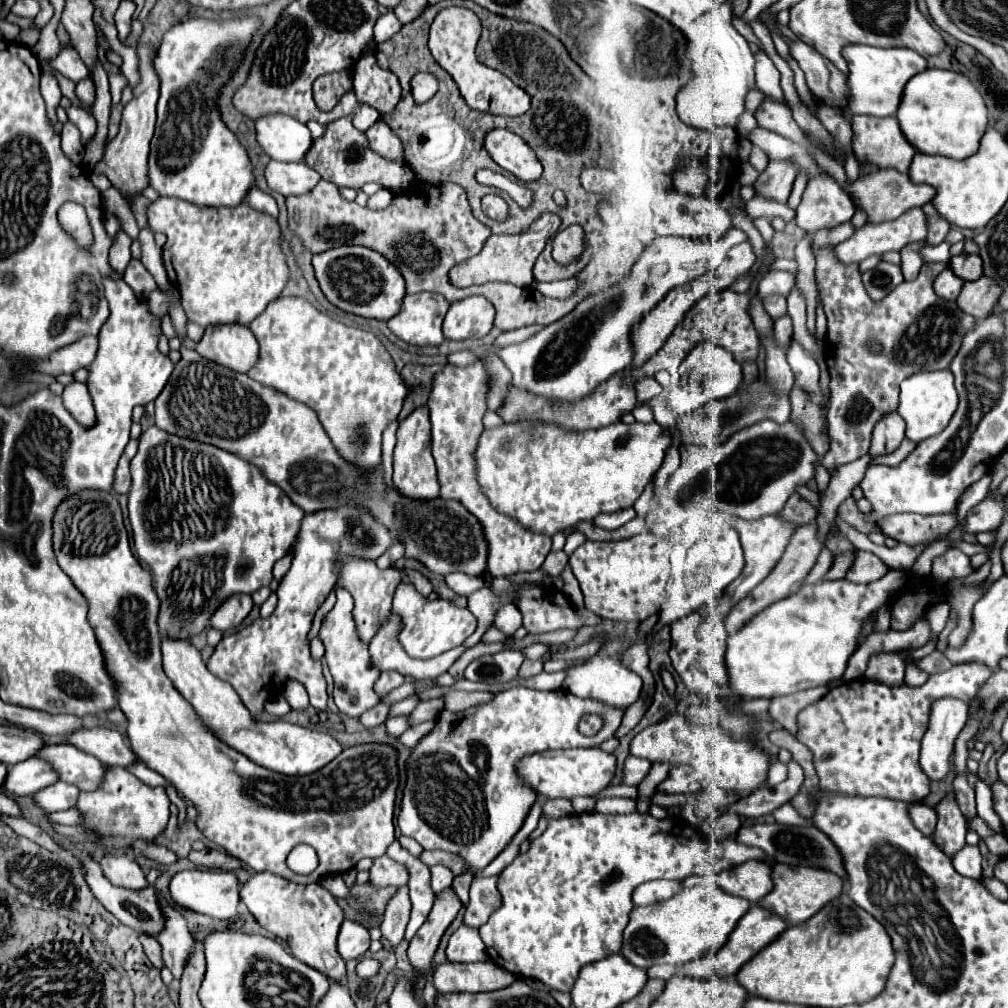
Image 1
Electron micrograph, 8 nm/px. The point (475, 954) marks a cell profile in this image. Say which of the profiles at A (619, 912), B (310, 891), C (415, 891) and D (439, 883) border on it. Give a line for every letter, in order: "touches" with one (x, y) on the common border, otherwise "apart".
A: touches (484, 944)
B: apart
C: apart
D: apart

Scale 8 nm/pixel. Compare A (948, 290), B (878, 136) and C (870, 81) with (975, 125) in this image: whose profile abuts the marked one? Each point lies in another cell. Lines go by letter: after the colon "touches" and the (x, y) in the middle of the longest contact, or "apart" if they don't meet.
A: apart
B: touches (904, 134)
C: touches (905, 87)

